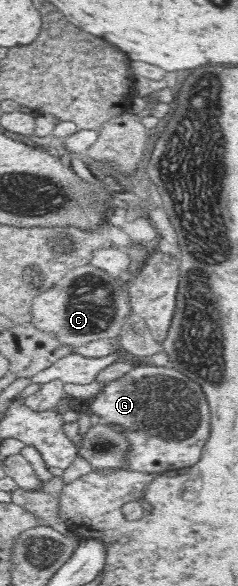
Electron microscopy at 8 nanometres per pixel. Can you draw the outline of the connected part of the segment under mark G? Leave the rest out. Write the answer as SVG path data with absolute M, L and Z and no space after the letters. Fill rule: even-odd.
M138 365L102 386L97 395L89 398L87 412L96 413L102 422L121 426L128 439L126 467L140 472L175 473L179 468L188 468L200 460L204 444L210 434L210 409L202 388L186 378L183 372L172 366Z

